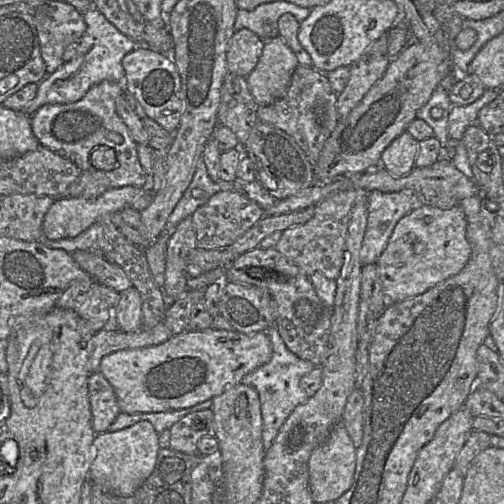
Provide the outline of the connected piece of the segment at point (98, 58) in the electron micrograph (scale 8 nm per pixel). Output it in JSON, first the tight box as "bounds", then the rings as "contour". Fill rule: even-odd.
{"bounds":[22,7,139,117],"contour":[[[92,7],[82,15],[86,24],[86,31],[78,41],[76,54],[69,61],[63,61],[53,73],[47,74],[38,83],[36,96],[22,110],[27,116],[31,117],[46,104],[77,102],[91,87],[102,81],[119,82],[124,86],[124,69],[121,61],[126,54],[139,45],[122,34],[96,8]]]}

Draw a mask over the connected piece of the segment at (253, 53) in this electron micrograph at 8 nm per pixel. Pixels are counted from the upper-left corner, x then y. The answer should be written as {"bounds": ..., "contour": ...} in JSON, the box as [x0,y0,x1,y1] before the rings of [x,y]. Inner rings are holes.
{"bounds":[226,29,264,77],"contour":[[[248,29],[234,32],[226,52],[228,73],[247,77],[262,54],[264,40]]]}

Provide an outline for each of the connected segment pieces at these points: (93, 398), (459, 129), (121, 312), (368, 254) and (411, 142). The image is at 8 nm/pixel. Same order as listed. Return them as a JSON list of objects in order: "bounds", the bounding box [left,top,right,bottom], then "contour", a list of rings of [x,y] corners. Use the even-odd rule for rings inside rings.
[{"bounds":[88,372,121,435],"contour":[[[100,372],[92,373],[88,379],[88,394],[93,430],[96,435],[105,433],[121,413],[114,389]]]},{"bounds":[447,89,497,141],"contour":[[[485,89],[476,101],[466,105],[451,103],[447,118],[448,137],[460,141],[466,129],[477,124],[478,113],[482,107],[492,102],[497,97],[495,90]]]},{"bounds":[111,288,142,332],"contour":[[[136,288],[119,293],[117,304],[111,310],[119,331],[132,332],[141,328],[142,299]]]},{"bounds":[360,190,417,266],"contour":[[[410,190],[368,193],[367,222],[360,249],[362,266],[376,263],[397,222],[417,206],[417,198]]]},{"bounds":[380,131,418,177],"contour":[[[407,131],[396,137],[382,152],[380,167],[394,177],[402,177],[415,167],[418,141]]]}]

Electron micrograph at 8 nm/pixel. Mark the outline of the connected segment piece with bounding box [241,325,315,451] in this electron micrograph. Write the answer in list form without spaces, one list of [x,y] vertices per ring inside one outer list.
[[[271,325],[266,331],[272,346],[272,355],[268,362],[261,365],[254,371],[246,374],[241,382],[253,387],[259,397],[262,416],[262,443],[264,450],[272,445],[280,427],[296,408],[308,398],[300,387],[300,379],[311,372],[315,365],[292,353],[283,342],[275,325]]]

